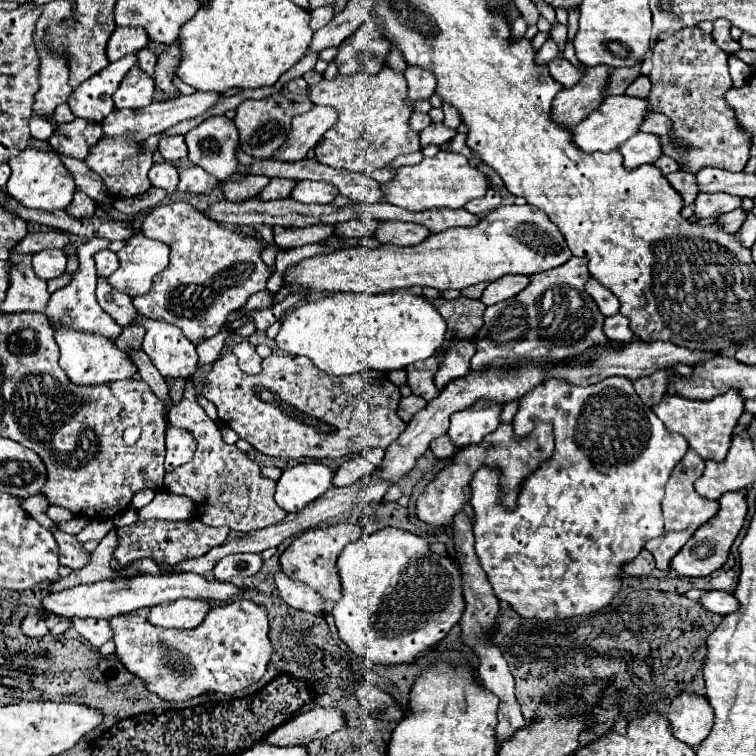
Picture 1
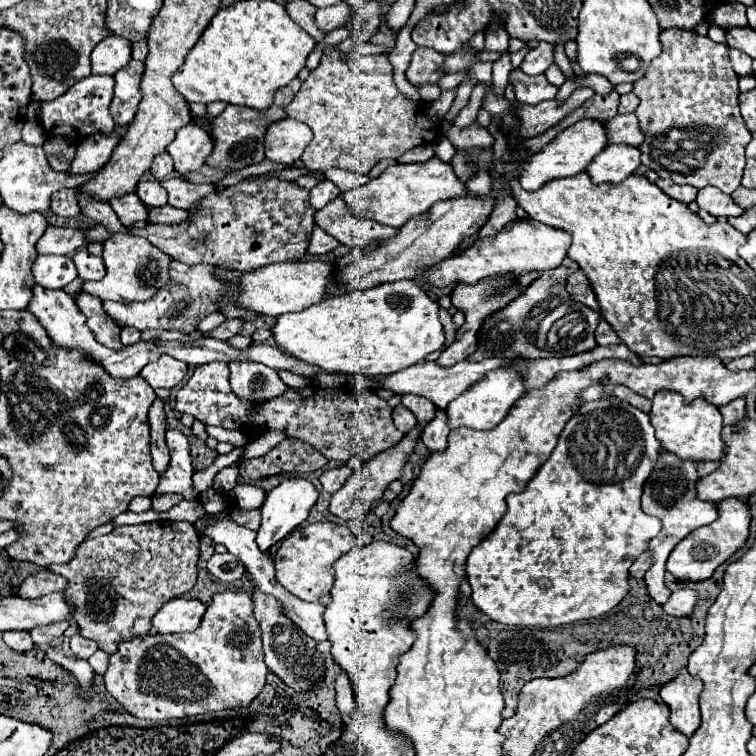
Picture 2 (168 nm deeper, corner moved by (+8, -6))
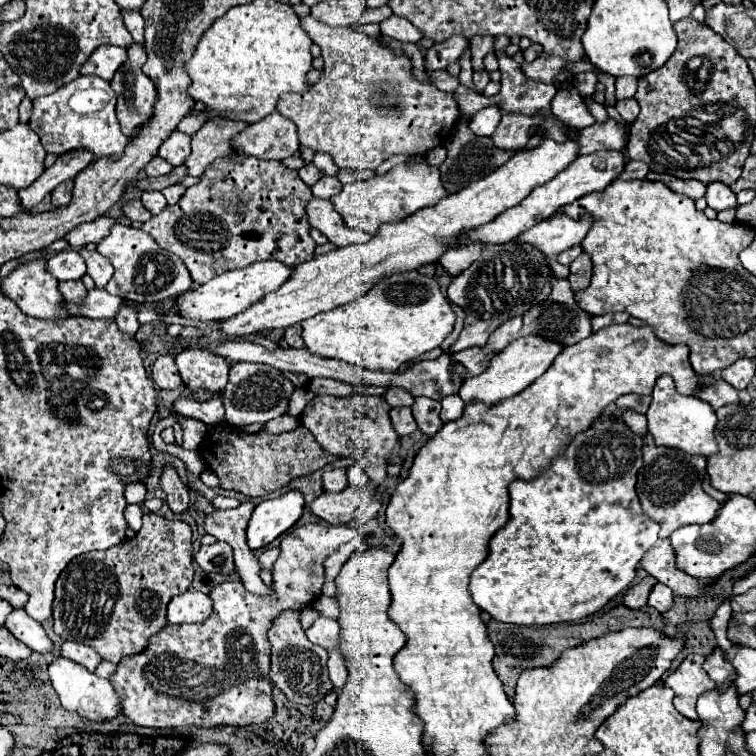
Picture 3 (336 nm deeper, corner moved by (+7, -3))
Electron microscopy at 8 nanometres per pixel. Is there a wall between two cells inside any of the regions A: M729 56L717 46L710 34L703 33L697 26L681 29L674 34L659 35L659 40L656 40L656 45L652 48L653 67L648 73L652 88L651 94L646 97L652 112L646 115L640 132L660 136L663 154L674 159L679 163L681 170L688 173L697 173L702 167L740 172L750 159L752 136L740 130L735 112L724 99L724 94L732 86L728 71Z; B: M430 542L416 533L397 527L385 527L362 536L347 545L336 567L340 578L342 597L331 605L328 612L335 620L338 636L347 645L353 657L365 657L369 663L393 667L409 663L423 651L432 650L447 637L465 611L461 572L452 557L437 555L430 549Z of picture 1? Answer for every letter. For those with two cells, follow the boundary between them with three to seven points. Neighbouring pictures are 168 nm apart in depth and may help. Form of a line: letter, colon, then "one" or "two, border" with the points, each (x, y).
A: two, border (652, 112), (662, 112), (671, 121), (670, 131), (660, 136)
B: one

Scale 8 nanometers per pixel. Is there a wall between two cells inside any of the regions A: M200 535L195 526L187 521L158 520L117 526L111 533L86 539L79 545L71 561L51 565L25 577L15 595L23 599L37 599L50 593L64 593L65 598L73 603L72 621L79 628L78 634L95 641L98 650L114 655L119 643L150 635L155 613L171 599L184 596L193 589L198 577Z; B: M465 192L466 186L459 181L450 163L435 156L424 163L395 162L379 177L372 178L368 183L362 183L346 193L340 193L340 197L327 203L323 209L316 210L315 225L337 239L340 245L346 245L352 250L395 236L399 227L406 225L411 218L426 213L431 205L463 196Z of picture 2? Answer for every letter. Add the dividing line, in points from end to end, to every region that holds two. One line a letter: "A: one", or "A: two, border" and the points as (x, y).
A: two, border (47, 568), (57, 572), (66, 580), (66, 585), (62, 591)
B: two, border (340, 195), (344, 204), (356, 217), (370, 218), (383, 225), (397, 228)

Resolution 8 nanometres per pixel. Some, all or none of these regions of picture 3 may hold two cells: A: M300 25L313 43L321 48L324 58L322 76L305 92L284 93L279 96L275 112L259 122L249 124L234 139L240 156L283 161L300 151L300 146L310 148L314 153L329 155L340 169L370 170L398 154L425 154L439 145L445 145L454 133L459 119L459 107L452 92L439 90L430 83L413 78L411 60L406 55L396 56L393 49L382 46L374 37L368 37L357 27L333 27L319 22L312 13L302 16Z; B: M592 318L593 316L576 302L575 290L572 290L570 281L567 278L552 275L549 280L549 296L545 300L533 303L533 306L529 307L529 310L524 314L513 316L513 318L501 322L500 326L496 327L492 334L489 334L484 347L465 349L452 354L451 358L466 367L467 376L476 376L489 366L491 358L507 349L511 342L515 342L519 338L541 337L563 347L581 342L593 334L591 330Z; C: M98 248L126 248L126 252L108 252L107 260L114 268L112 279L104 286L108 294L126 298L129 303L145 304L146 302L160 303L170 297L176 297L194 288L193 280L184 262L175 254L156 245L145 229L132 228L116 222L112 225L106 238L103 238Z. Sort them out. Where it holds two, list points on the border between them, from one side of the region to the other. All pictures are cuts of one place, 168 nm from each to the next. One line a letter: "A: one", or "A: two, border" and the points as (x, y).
A: two, border (275, 111), (287, 117), (295, 125), (297, 138), (301, 145)
B: one
C: one

